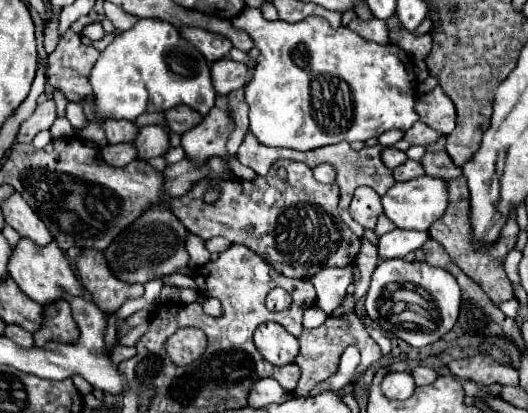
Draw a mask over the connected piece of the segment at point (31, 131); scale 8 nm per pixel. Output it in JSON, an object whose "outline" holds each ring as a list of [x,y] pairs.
{"outline":[[[53,100],[37,104],[35,112],[21,124],[19,134],[17,134],[17,142],[31,142],[37,132],[49,130],[55,118],[57,118],[57,110],[55,110],[55,102]]]}

